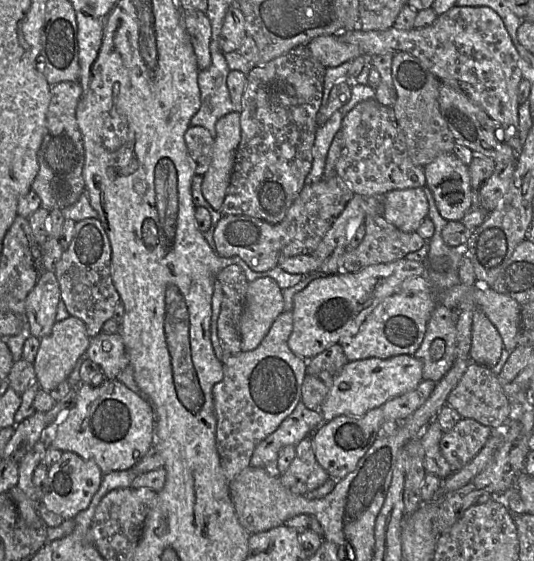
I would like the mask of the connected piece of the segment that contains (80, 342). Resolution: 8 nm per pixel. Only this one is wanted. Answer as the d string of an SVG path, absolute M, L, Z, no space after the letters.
M70 315L62 321L56 321L51 333L40 339L39 350L34 362L38 386L50 392L61 382L67 380L78 359L86 355L90 340L86 325L81 319Z

